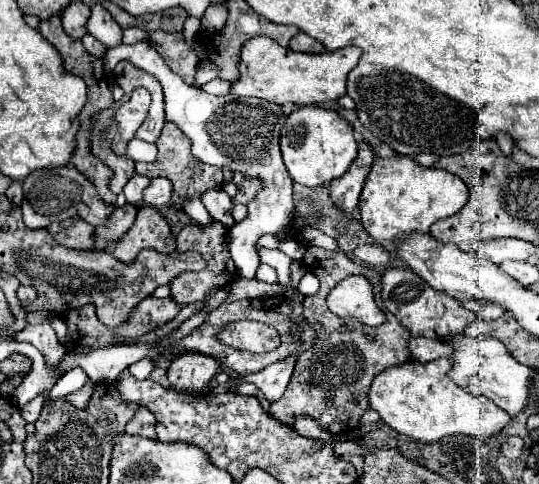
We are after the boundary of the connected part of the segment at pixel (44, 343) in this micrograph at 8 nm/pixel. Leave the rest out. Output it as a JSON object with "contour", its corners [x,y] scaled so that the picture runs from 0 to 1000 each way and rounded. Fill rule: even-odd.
{"contour":[[[89,645],[89,657],[85,657],[71,678],[48,678],[48,682],[41,682],[41,686],[30,694],[33,707],[56,707],[56,711],[63,711],[63,715],[82,731],[89,756],[104,756],[104,752],[115,744],[115,736],[122,731],[122,723],[111,719],[108,698],[104,698],[104,690],[100,690],[100,682],[96,682],[96,674],[93,674],[96,657],[119,661],[119,657],[108,653],[104,645]]]}

